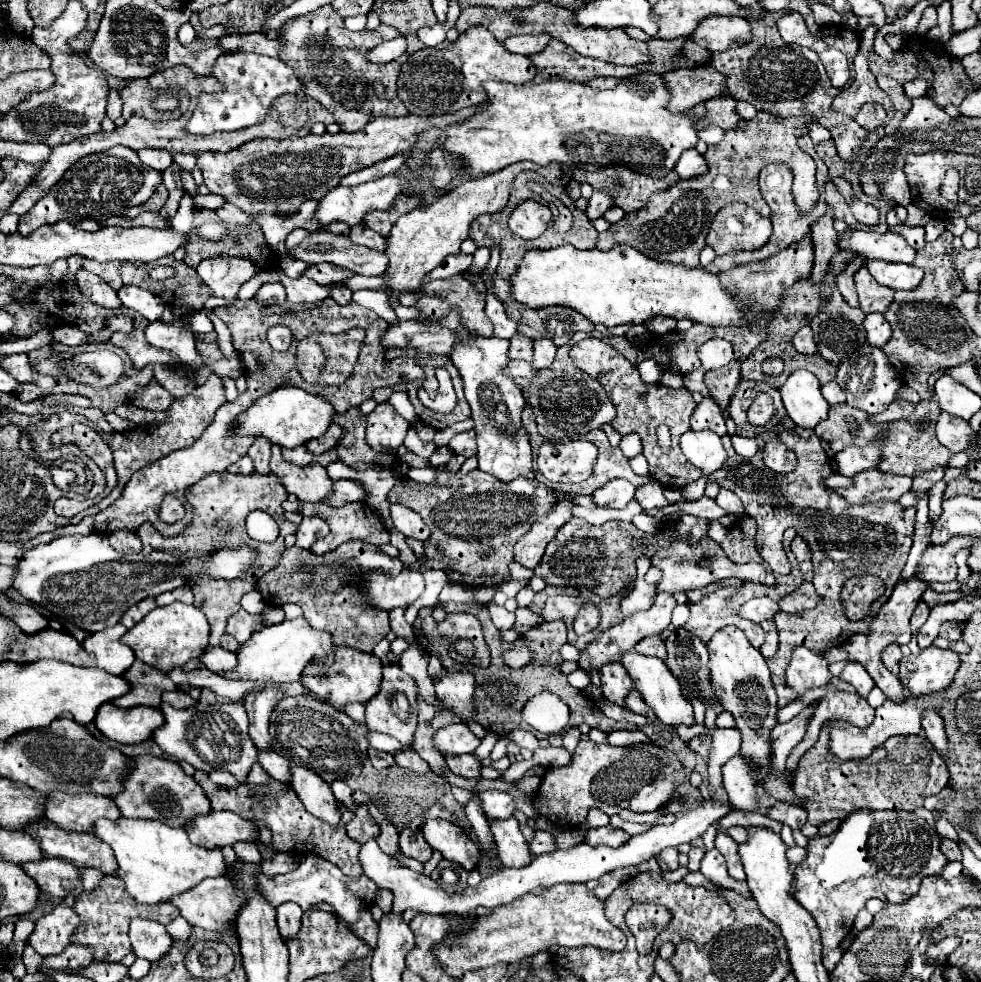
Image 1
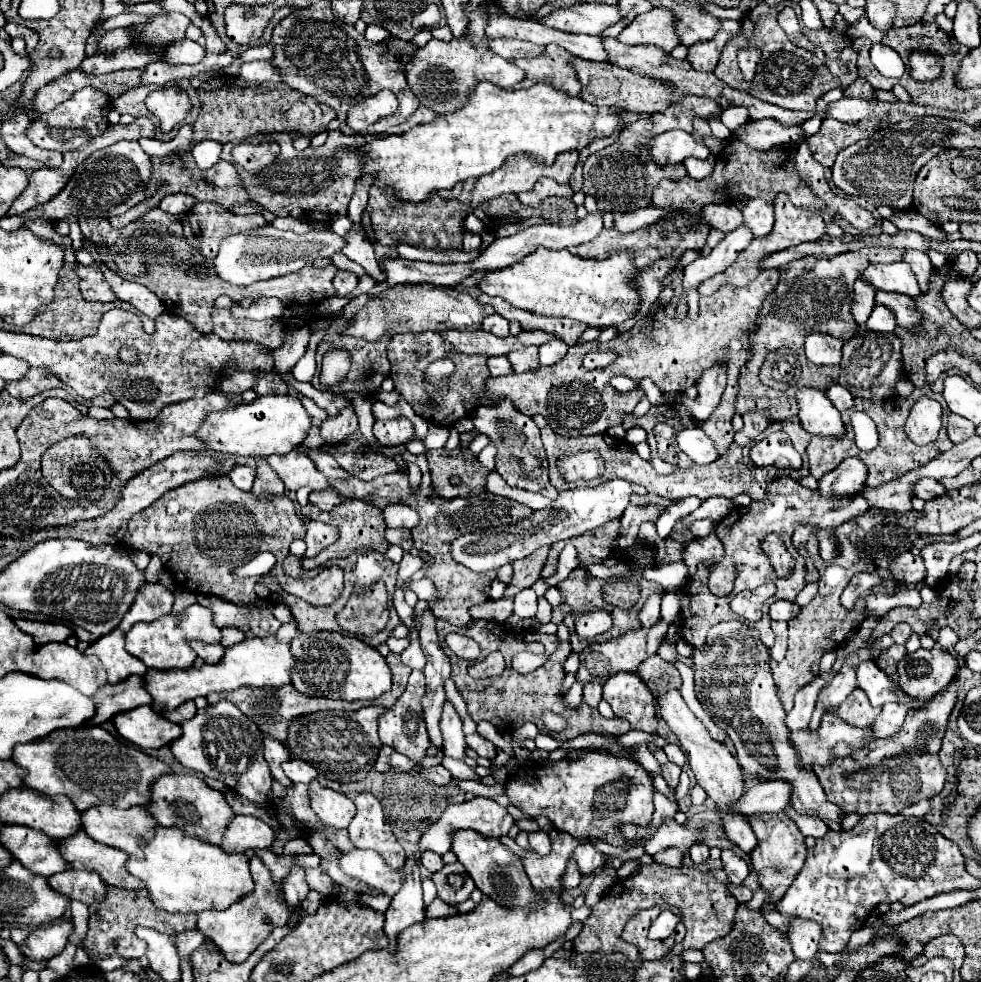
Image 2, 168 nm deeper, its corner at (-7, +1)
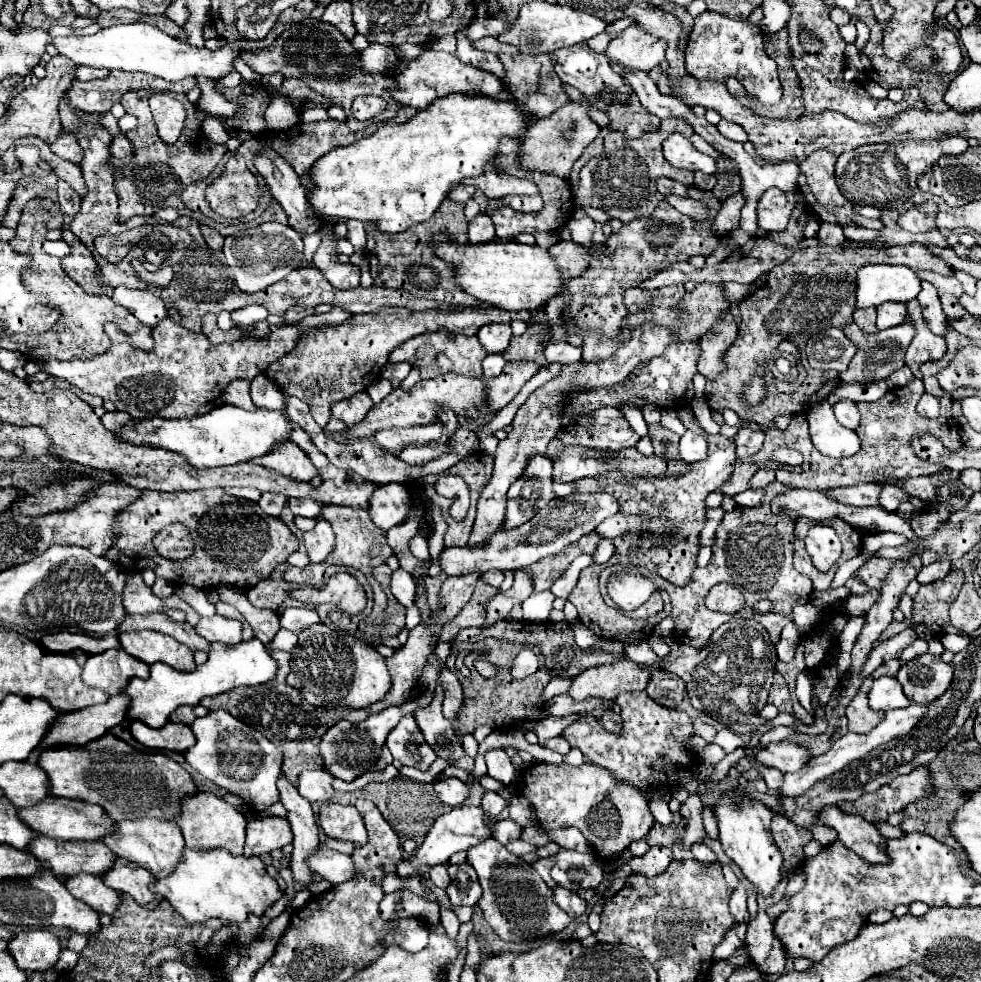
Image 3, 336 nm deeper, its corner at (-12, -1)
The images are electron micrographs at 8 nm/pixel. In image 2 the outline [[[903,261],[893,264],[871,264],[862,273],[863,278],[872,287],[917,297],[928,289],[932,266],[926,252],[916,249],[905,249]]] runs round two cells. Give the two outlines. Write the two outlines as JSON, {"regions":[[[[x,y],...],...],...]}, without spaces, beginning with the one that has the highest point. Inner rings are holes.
{"regions":[[[[905,249],[903,254],[903,261],[912,266],[912,272],[915,274],[919,282],[921,293],[925,293],[928,289],[932,266],[931,259],[926,252],[916,249]]],[[[893,262],[893,264],[871,264],[862,273],[863,278],[872,284],[872,287],[917,297],[921,294],[919,282],[912,272],[909,263]]]]}

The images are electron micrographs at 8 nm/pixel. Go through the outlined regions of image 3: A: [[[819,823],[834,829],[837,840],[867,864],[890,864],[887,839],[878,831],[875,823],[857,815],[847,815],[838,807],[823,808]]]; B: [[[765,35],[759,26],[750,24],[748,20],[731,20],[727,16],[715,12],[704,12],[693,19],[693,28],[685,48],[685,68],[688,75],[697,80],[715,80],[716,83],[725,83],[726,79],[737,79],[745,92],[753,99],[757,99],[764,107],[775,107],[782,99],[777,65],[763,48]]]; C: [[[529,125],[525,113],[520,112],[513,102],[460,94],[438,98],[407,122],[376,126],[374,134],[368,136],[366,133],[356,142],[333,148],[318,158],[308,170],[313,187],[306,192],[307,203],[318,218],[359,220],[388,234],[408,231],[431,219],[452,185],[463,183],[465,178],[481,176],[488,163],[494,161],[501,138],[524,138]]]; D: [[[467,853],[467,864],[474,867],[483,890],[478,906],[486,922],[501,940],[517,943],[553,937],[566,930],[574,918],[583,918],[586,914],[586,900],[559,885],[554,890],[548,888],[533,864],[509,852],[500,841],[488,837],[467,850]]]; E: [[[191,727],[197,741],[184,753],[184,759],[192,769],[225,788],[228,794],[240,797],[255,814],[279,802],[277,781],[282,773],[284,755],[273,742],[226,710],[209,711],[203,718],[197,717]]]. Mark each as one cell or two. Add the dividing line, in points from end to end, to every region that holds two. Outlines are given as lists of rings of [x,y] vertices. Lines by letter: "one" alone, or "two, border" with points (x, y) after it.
A: one
B: one
C: one
D: two, border (553, 890), (553, 899), (573, 918)
E: one

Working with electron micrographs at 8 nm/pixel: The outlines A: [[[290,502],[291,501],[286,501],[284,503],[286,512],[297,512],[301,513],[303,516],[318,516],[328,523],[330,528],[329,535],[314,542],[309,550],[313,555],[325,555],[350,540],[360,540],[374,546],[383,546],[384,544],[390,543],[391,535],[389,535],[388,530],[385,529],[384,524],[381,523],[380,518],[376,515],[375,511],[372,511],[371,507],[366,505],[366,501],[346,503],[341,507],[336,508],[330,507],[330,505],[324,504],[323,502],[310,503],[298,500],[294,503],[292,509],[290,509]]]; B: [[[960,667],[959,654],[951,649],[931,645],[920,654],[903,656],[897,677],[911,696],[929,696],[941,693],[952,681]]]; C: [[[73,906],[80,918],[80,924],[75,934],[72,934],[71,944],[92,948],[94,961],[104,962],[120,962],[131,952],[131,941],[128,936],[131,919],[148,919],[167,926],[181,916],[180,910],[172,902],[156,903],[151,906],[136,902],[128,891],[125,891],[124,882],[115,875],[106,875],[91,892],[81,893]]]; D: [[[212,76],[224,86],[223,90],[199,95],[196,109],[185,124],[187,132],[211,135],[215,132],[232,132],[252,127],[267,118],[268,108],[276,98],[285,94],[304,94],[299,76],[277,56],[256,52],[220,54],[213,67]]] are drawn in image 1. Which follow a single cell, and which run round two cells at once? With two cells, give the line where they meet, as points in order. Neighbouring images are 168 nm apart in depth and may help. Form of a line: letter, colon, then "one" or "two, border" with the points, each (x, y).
A: one
B: one
C: one
D: one

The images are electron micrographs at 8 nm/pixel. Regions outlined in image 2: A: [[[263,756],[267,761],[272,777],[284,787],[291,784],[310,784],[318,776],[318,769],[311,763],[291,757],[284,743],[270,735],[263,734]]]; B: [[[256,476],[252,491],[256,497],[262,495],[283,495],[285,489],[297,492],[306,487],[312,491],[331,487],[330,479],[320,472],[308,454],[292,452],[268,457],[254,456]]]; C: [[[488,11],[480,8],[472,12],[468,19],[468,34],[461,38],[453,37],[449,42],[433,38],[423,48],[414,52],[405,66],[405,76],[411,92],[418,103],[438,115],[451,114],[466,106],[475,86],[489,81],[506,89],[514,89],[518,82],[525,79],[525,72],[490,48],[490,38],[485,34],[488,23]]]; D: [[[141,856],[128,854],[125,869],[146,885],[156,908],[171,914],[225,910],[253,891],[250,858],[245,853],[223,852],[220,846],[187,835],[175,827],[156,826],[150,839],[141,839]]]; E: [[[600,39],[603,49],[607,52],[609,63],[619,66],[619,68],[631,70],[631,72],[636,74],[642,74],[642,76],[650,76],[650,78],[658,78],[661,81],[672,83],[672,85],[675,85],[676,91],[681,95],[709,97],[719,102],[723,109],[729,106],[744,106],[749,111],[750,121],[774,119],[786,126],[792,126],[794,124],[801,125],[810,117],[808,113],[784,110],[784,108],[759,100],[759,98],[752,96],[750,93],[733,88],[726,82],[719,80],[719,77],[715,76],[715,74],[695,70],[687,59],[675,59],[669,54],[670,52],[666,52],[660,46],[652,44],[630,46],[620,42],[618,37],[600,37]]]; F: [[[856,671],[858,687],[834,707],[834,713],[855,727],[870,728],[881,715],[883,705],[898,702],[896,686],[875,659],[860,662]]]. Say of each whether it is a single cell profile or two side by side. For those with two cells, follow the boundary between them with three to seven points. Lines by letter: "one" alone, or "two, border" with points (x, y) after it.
A: two, border (292, 757), (285, 759), (280, 764), (283, 773), (291, 783)
B: two, border (267, 457), (266, 462), (285, 488)
C: one
D: one
E: one
F: two, border (857, 687), (865, 694), (867, 700), (873, 706), (881, 707)

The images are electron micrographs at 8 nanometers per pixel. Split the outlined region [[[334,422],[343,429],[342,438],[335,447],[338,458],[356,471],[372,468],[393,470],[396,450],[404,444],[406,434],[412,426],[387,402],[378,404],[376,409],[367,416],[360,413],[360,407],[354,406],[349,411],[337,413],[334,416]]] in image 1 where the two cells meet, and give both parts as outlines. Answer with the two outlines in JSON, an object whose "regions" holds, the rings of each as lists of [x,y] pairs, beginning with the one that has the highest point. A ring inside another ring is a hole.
{"regions":[[[[383,402],[367,415],[365,439],[374,452],[396,454],[411,426],[392,405]]],[[[354,406],[349,411],[337,413],[334,422],[343,429],[342,438],[335,447],[342,463],[356,471],[372,468],[393,470],[395,454],[374,452],[368,445],[365,439],[367,416],[360,413],[360,407]]]]}

